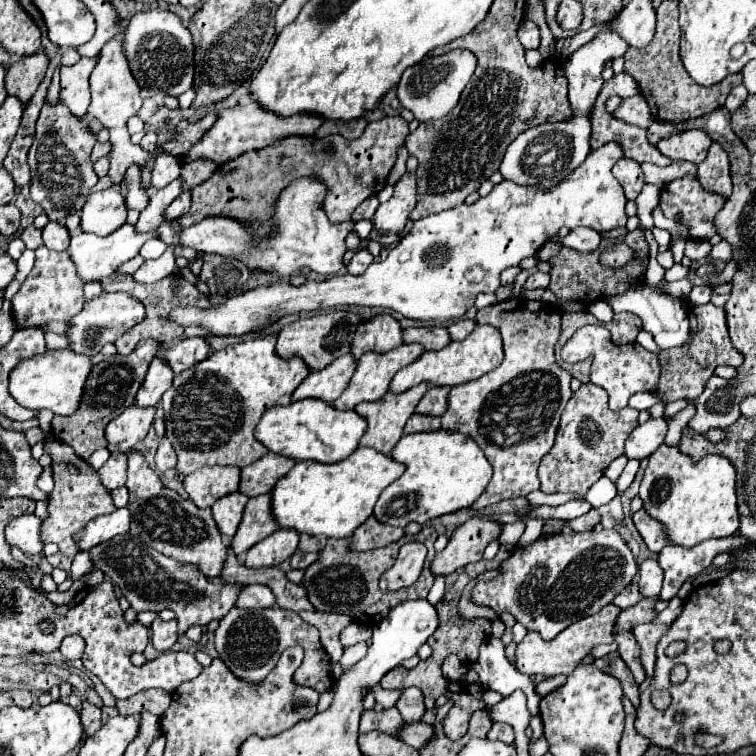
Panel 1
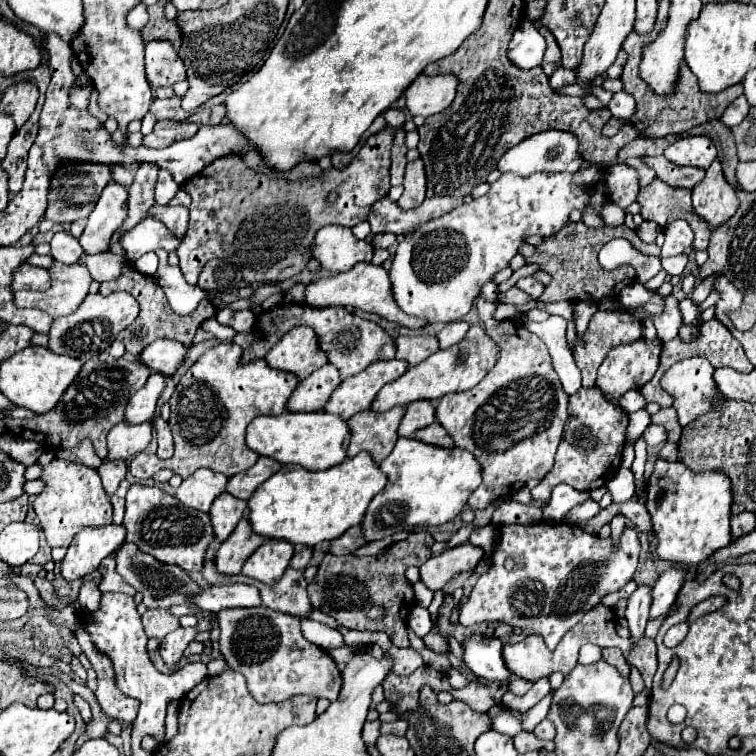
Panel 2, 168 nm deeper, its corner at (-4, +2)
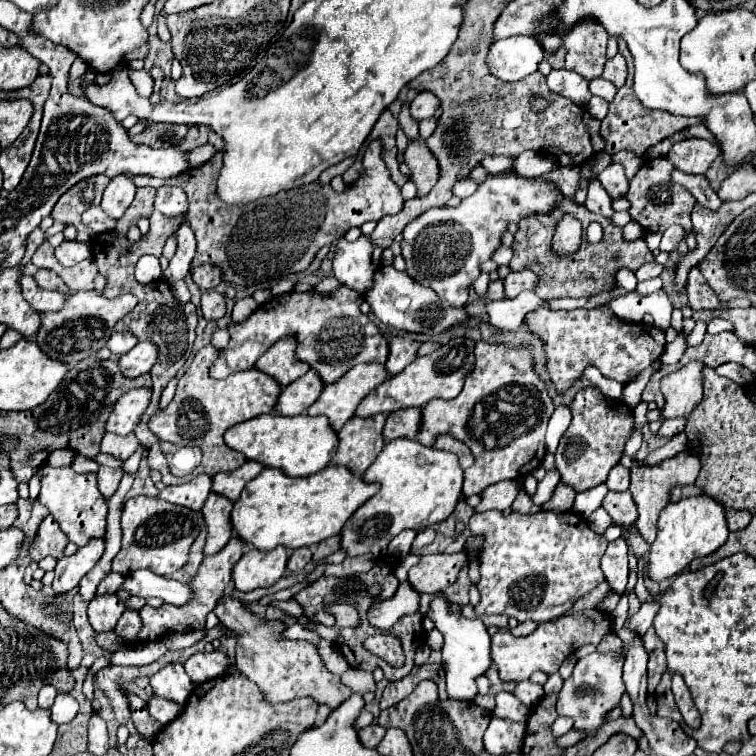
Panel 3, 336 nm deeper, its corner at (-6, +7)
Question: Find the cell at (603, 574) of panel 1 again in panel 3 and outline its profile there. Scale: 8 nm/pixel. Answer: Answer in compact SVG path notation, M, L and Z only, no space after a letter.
M487 510L487 512L481 512L481 514L473 514L469 518L469 524L467 524L471 536L481 536L483 538L483 548L481 548L481 554L479 554L479 574L481 574L481 580L479 580L479 592L481 592L481 602L475 606L475 612L477 616L481 614L507 614L507 616L513 616L517 618L519 622L527 622L527 620L533 620L533 622L551 622L555 618L559 618L561 614L569 612L571 606L583 596L587 594L589 590L593 590L595 586L599 586L601 582L605 582L605 576L601 572L601 558L605 554L605 548L607 548L607 540L605 536L599 536L595 534L589 526L587 526L587 520L575 512L563 512L563 514L557 514L557 512L535 512L535 514L519 514L519 512L499 512L499 510Z

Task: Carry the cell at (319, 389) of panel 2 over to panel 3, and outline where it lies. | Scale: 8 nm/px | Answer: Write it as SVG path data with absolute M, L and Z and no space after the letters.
M309 370L289 386L285 386L283 396L279 396L275 404L275 412L283 416L299 416L319 398L323 390L323 382L315 370Z

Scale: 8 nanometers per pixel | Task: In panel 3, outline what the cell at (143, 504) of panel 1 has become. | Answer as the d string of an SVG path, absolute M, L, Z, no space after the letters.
M135 496L123 508L121 528L123 528L123 544L121 552L113 558L111 570L119 572L121 576L129 576L139 568L149 568L153 574L169 576L185 566L189 546L197 538L199 530L205 528L205 520L201 512L167 504L159 498Z

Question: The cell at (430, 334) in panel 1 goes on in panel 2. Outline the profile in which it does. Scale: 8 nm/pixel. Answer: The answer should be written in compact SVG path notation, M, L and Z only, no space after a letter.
M401 335L397 337L397 359L409 361L409 367L421 363L439 349L435 335Z

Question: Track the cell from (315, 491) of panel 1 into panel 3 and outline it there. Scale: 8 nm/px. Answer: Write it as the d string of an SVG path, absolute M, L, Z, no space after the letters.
M325 466L317 474L305 478L289 478L281 470L265 468L241 492L231 510L231 532L245 544L269 552L277 546L303 548L319 544L341 532L351 514L367 502L379 484L365 484L345 466Z

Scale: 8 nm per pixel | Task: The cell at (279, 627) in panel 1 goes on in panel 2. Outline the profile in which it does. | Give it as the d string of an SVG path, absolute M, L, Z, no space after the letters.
M269 607L253 609L225 609L217 613L219 619L219 649L229 669L247 679L247 689L257 703L279 703L293 695L313 695L335 701L341 691L341 671L333 657L307 641L301 633L301 619L269 611Z

